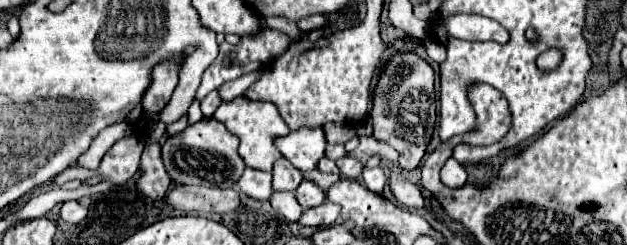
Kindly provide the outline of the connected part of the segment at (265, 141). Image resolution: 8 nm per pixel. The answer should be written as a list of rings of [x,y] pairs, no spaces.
[[[239,96],[239,98],[235,98],[235,100],[223,102],[223,104],[217,108],[217,112],[213,114],[213,118],[217,118],[219,122],[223,122],[223,124],[227,126],[227,130],[229,130],[233,136],[237,136],[237,138],[241,140],[239,154],[241,154],[241,158],[245,160],[245,164],[247,164],[249,168],[271,172],[273,162],[281,156],[281,152],[279,152],[279,150],[275,148],[275,144],[273,144],[273,138],[289,132],[289,126],[287,126],[285,120],[277,114],[277,108],[275,108],[271,102],[249,100],[249,98],[245,98],[245,96]]]

